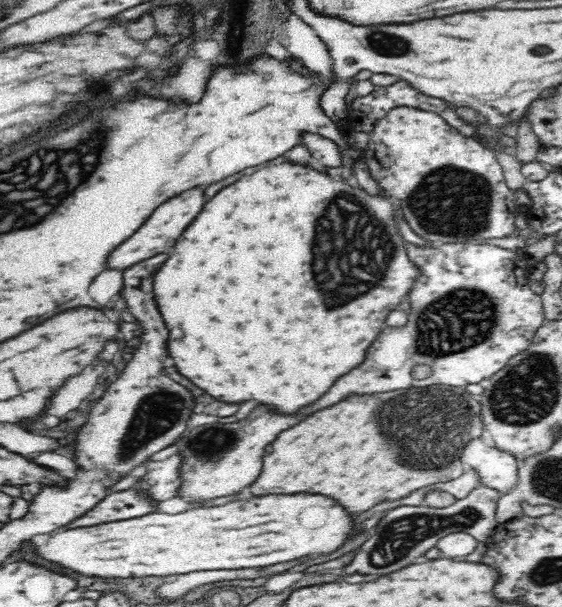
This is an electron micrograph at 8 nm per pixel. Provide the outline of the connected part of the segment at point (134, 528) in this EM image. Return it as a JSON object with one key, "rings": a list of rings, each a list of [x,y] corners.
{"rings":[[[293,494],[293,496],[255,496],[213,508],[197,508],[181,514],[153,512],[139,520],[119,520],[87,528],[61,528],[51,532],[43,544],[32,542],[35,554],[51,564],[69,568],[83,576],[95,578],[131,578],[134,576],[169,576],[189,574],[197,570],[239,570],[261,568],[279,562],[297,560],[311,554],[329,554],[345,544],[353,532],[351,516],[341,506],[325,496]]]}

